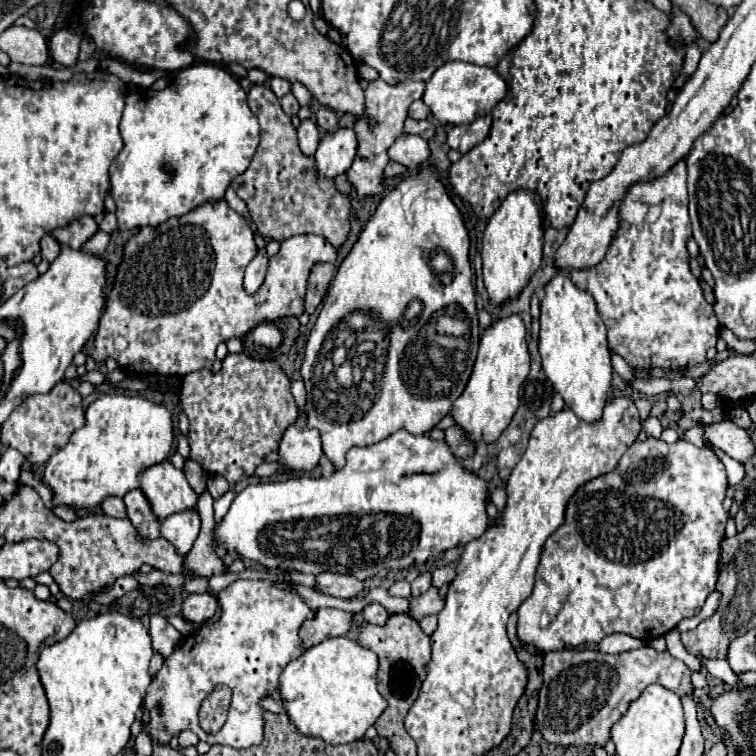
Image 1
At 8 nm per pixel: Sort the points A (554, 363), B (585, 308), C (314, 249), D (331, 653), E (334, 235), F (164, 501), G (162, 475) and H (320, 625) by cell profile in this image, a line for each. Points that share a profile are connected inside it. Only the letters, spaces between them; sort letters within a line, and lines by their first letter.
A B
C
D
E
F G
H

